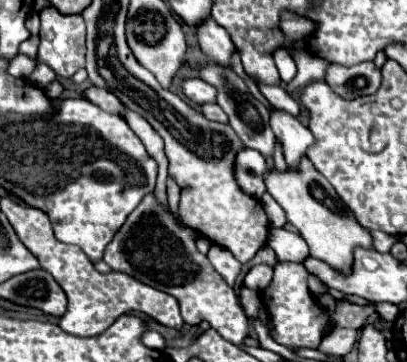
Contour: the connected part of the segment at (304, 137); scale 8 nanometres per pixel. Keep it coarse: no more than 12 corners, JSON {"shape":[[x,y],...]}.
{"shape":[[273,108],[271,128],[295,168],[313,134],[295,116]]}

